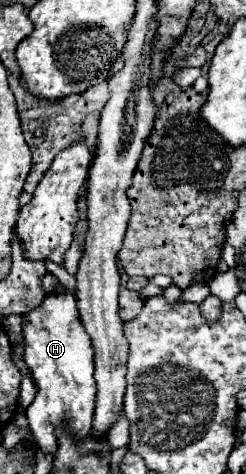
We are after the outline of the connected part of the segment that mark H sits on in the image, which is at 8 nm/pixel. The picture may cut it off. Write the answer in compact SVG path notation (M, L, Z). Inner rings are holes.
M60 286L48 294L42 304L26 312L22 322L24 336L24 362L30 368L36 384L36 396L26 410L30 432L44 452L56 450L54 430L58 424L66 424L68 432L76 438L88 436L94 416L96 382L94 379L94 350L88 332L80 324L80 312L76 308L74 290Z

